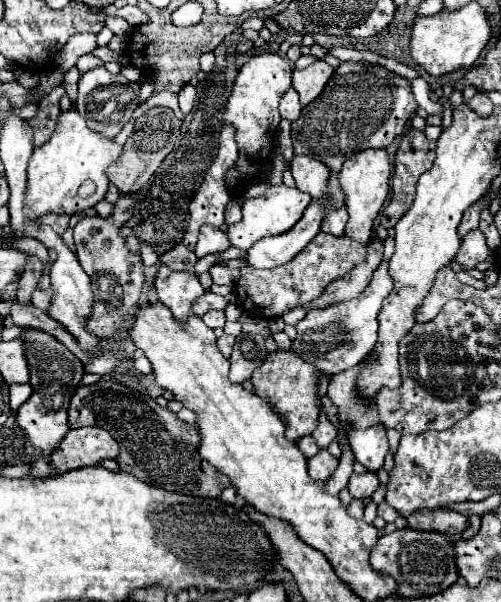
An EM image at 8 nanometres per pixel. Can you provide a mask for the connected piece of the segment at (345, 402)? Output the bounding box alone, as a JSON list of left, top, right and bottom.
[327,364,381,428]

